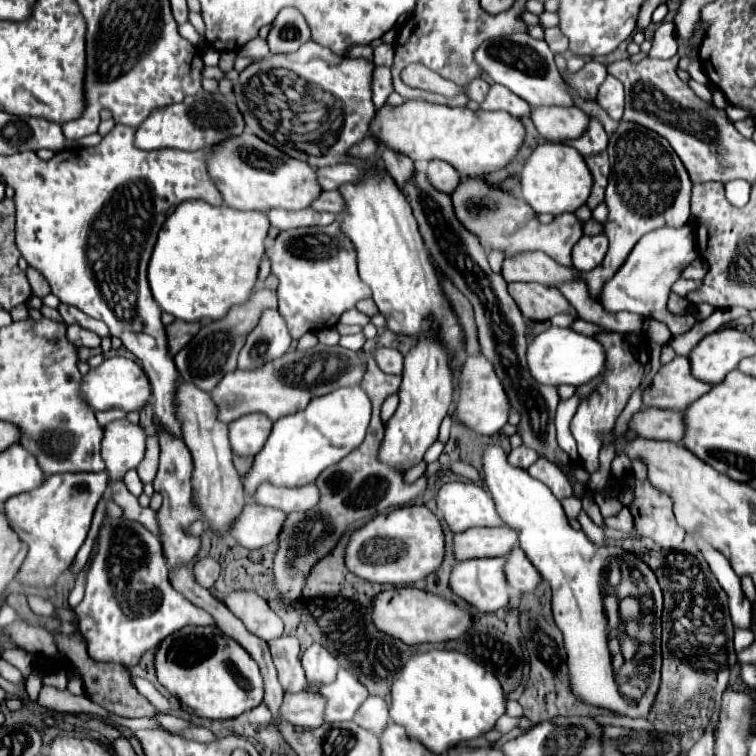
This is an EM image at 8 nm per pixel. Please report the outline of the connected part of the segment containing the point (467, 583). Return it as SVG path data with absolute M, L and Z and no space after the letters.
M477 558L457 562L449 576L449 588L455 596L481 612L495 612L507 606L503 578L505 558Z

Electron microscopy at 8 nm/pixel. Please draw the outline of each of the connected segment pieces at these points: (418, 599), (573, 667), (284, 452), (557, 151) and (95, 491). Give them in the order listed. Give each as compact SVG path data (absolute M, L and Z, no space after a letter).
M405 586L405 588L387 588L373 596L373 626L379 632L405 642L405 644L423 644L423 642L447 642L471 626L471 614L457 608L453 602L447 602L439 596L433 596L425 590Z
M487 446L485 454L483 454L483 470L485 470L485 484L495 500L495 506L497 506L497 512L501 516L501 520L519 532L519 546L523 548L523 552L527 554L527 558L531 560L531 564L539 570L539 574L543 576L545 582L549 582L551 586L551 610L553 610L553 618L555 618L555 624L557 628L561 630L563 634L563 644L565 644L565 652L567 652L567 672L569 672L569 688L571 692L575 694L577 700L581 700L583 704L589 704L589 706L597 706L597 708L605 708L605 710L611 710L611 712L619 712L623 716L629 716L629 718L645 718L649 712L651 712L651 706L653 706L653 700L657 696L657 690L659 690L659 678L661 678L661 658L655 658L653 662L653 671L649 676L647 692L642 695L639 702L633 702L629 698L625 698L619 688L617 688L617 682L615 682L615 672L613 672L613 666L611 666L611 650L609 650L609 634L607 634L607 614L605 614L605 606L603 606L603 598L605 598L605 592L603 592L603 582L605 582L605 570L609 566L609 560L613 556L621 556L627 564L631 564L633 568L637 568L643 578L645 578L645 584L649 586L651 590L651 596L653 596L653 614L655 614L655 621L653 623L653 635L656 639L656 654L662 654L660 652L661 646L661 612L663 612L663 596L661 596L661 588L657 584L657 578L655 574L645 566L645 562L641 562L639 558L631 556L629 552L623 552L619 548L613 548L613 546L605 546L605 548L599 548L595 546L593 542L589 542L589 538L581 532L581 530L573 530L569 526L569 520L559 504L559 500L555 500L555 496L551 494L551 490L541 484L539 480L531 478L527 474L527 470L521 470L521 468L515 468L507 462L507 456L505 452L499 448L499 446Z
M361 386L339 388L331 394L311 400L305 410L279 418L273 424L271 436L265 442L263 450L255 454L251 468L243 476L245 494L251 498L263 482L281 488L307 486L315 482L325 468L337 464L343 456L353 452L363 442L369 418L371 402L369 396L361 390Z
M545 142L533 150L529 160L525 162L521 174L521 192L525 202L537 212L547 212L553 216L559 216L563 212L575 212L579 206L583 206L589 198L593 176L583 160L583 156L563 144L563 142Z
M67 472L51 474L43 484L31 492L11 496L5 502L5 514L11 528L27 542L29 554L17 574L23 584L29 586L53 586L57 576L73 562L77 550L87 538L93 510L107 490L109 476L107 472Z

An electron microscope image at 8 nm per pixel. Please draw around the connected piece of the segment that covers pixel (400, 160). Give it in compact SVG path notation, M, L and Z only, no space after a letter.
M381 148L381 156L383 156L389 176L395 180L395 184L401 188L401 192L405 192L405 186L415 176L415 162L399 152L389 150L389 148Z

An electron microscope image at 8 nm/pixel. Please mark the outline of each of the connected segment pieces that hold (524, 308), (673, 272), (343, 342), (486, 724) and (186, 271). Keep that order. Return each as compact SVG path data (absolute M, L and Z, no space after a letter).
M513 282L513 284L509 284L509 294L517 302L523 316L529 320L545 322L557 314L571 314L577 318L577 312L569 304L569 300L561 292L557 292L555 288L549 288L545 284Z
M691 224L673 228L673 226L663 226L657 230L647 232L631 250L627 262L619 268L619 272L607 280L607 284L603 286L603 292L599 296L599 302L603 304L605 310L609 312L633 312L639 314L643 318L655 318L661 320L669 326L669 330L675 334L683 334L687 330L693 328L693 324L697 322L691 314L685 316L677 316L677 314L669 314L667 312L667 298L669 298L669 290L673 286L673 282L679 280L681 272L699 256L697 252L697 236L695 236L695 228Z
M361 332L351 334L351 336L341 336L341 340L339 340L339 346L345 346L349 350L359 350L359 348L363 348L363 344L365 344L365 336Z
M429 650L415 654L391 688L391 720L401 724L411 740L419 740L433 754L443 754L459 742L473 740L495 728L495 722L505 714L505 696L499 680L481 664L455 650Z
M187 200L179 204L159 230L149 262L149 286L161 310L185 322L199 322L201 318L219 320L231 306L247 302L259 274L259 262L265 254L267 230L269 220L263 212L241 212L229 206L211 206L203 200Z

